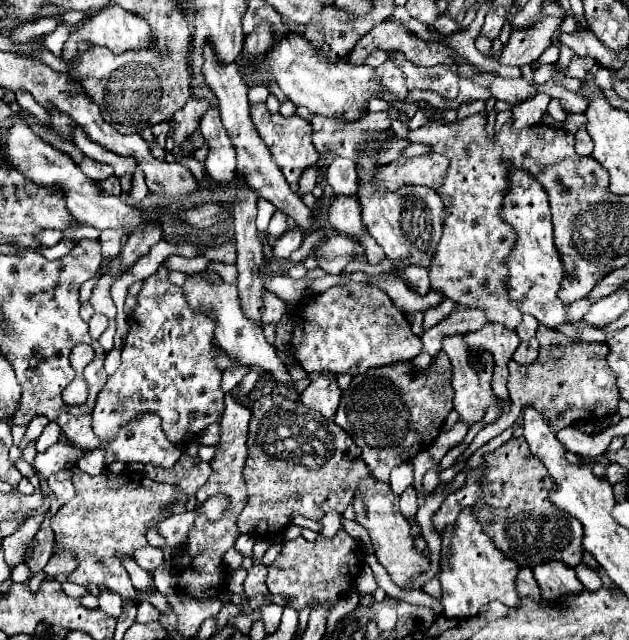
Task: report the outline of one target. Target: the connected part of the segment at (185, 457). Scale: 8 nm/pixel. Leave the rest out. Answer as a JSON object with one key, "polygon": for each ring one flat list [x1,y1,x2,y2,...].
{"polygon":[[183,453,177,463,169,469,145,465,145,475,159,483,169,483,179,487,187,497,193,497,195,491,207,481,207,475,211,475,211,467,203,463,199,457,191,457,189,453]]}

